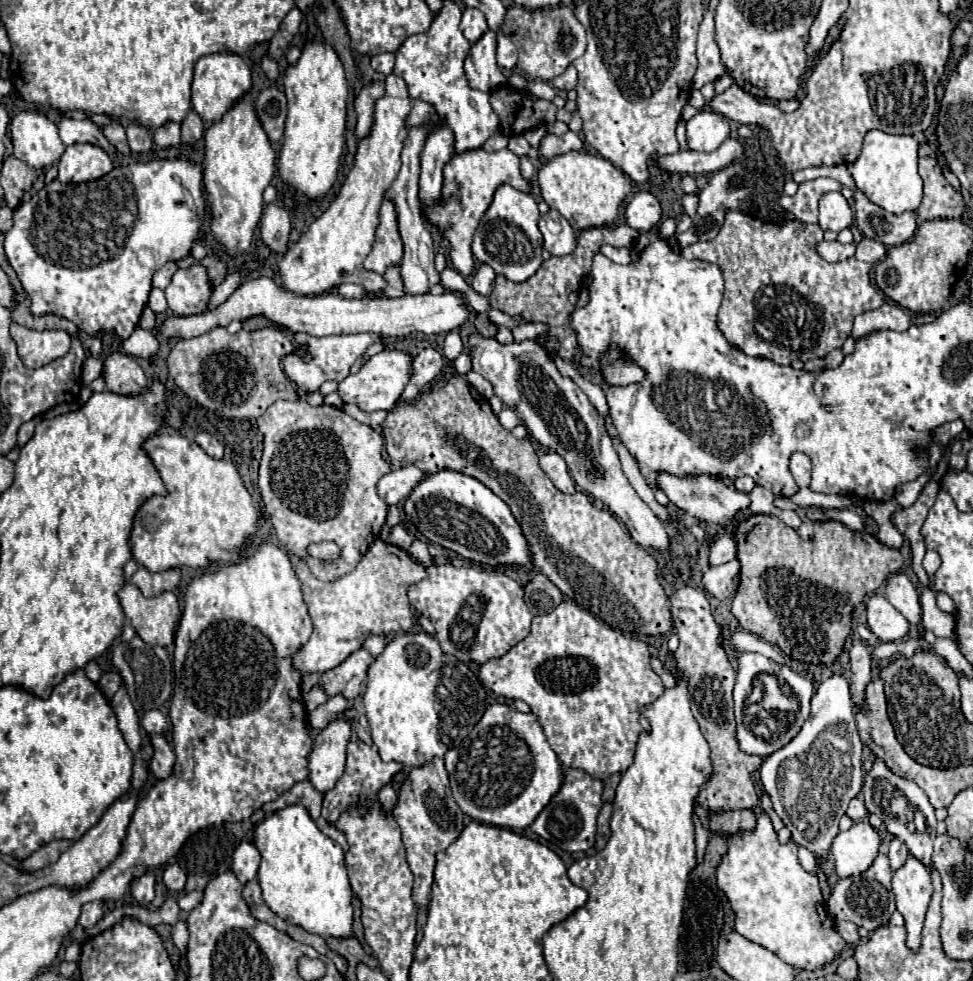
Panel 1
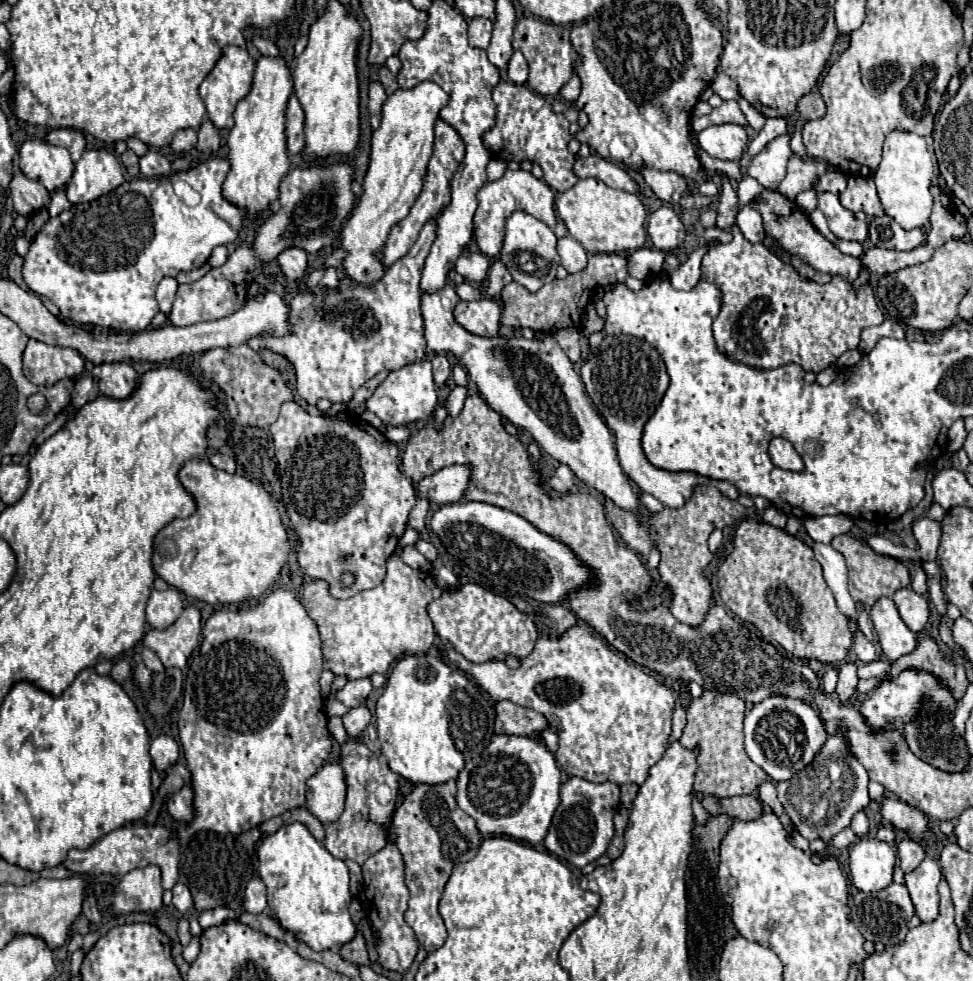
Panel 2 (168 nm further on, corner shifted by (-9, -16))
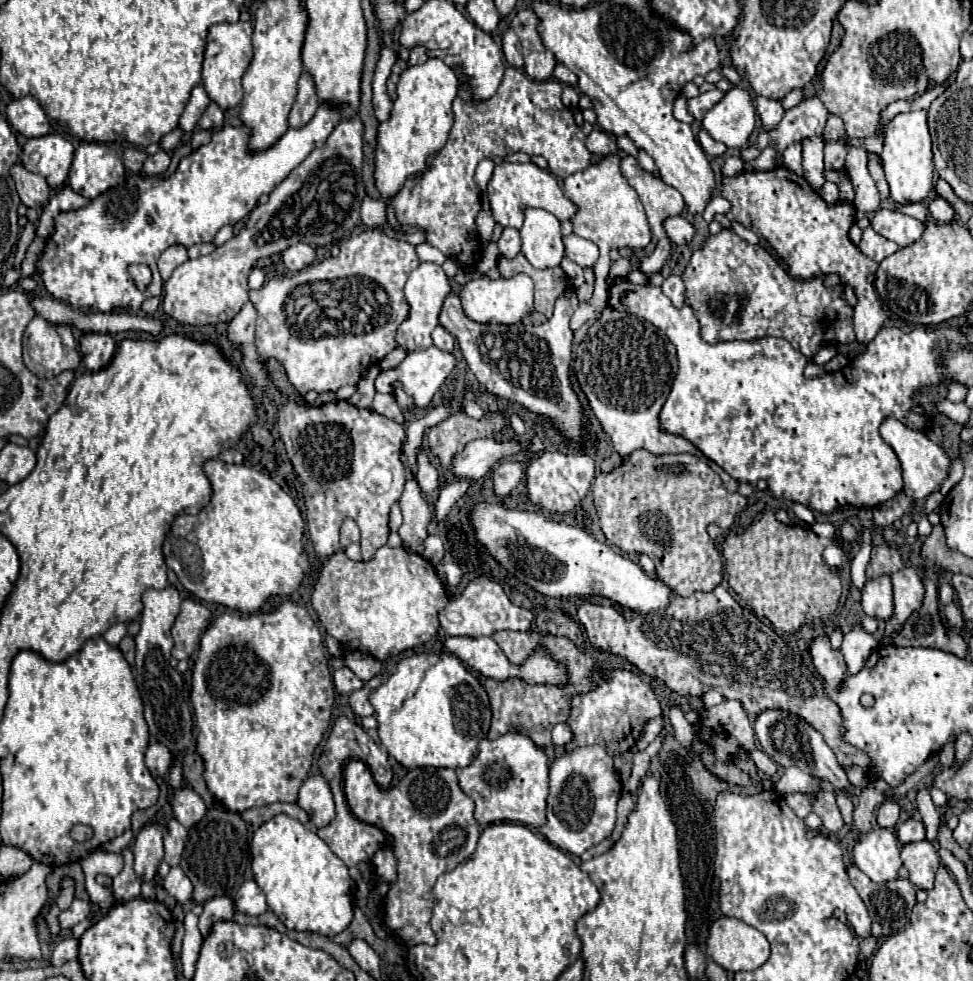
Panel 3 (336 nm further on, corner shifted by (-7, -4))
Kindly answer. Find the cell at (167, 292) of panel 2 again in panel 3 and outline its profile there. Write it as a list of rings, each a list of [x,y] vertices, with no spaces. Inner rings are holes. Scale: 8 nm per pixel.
[[[174,244],[174,246],[166,248],[162,252],[160,260],[158,260],[158,270],[162,274],[162,280],[166,282],[170,278],[170,274],[172,274],[172,270],[176,266],[180,266],[182,262],[186,262],[186,260],[188,260],[188,250],[182,244]]]

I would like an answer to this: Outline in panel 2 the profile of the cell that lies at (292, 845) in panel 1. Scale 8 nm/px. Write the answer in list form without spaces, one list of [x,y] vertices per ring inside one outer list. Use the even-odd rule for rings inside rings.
[[[292,822],[276,834],[262,838],[258,846],[258,874],[268,888],[268,906],[278,922],[306,942],[312,950],[334,950],[352,936],[356,926],[348,914],[350,872],[348,866],[334,858],[304,824]]]

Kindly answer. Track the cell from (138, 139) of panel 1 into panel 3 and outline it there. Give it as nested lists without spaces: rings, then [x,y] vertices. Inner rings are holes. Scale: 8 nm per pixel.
[[[160,150],[154,156],[148,156],[148,160],[144,162],[144,174],[146,176],[160,176],[168,170],[168,166],[170,166],[170,156],[164,150]]]

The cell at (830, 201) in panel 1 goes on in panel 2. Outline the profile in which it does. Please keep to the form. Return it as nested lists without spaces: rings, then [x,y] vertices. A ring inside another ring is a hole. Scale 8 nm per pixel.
[[[824,192],[820,194],[818,200],[818,208],[824,212],[830,230],[834,232],[836,238],[840,240],[856,240],[856,242],[864,242],[868,236],[868,222],[858,220],[854,216],[854,212],[846,210],[836,194]]]

